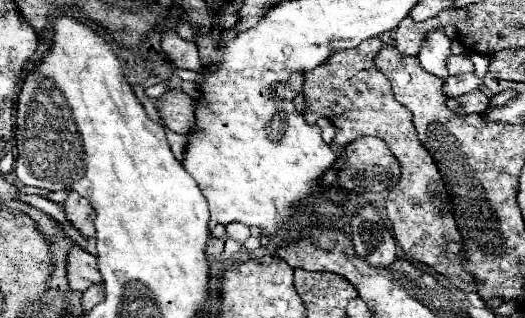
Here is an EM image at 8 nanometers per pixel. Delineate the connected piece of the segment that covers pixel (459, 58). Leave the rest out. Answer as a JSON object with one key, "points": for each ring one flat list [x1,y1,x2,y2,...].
{"points":[[470,54,449,56,447,58,447,72,449,72,449,76,459,76,459,74,465,74,465,72,473,72]]}

